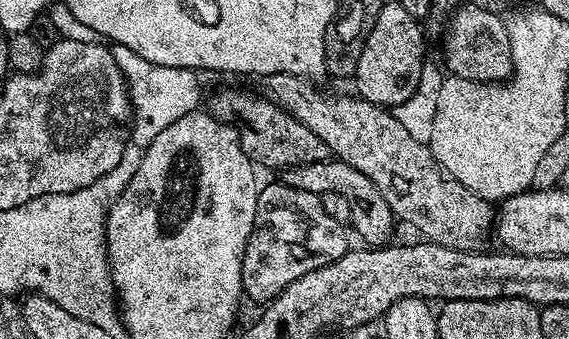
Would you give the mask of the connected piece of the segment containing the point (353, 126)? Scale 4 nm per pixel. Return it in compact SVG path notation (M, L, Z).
M284 72L268 77L264 81L264 91L268 99L278 104L303 122L315 135L329 147L330 153L336 159L347 162L347 166L355 166L359 174L367 174L371 182L375 182L379 194L387 198L387 206L391 206L394 217L422 232L424 239L431 244L442 244L448 248L458 248L460 252L476 249L484 242L495 228L495 208L490 201L483 199L479 194L467 190L463 182L459 182L441 169L441 165L433 156L428 143L411 138L403 126L393 117L388 107L372 104L358 98L356 95L332 96L329 92L320 92L312 79L303 76L292 76Z

